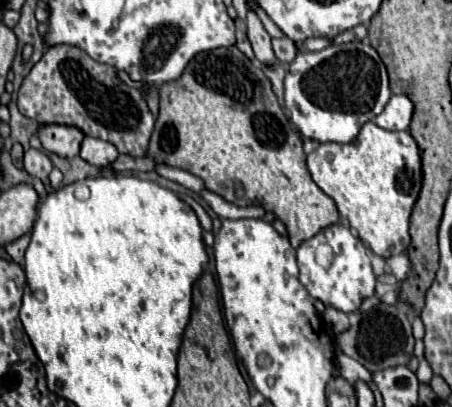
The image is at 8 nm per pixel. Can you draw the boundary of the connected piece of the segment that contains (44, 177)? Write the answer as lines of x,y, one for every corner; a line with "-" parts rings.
34,148
26,150
26,154
24,154
24,170
26,170
30,176
40,178
40,180
46,184
46,188
52,190
50,184
48,184
48,174
50,174
50,170
52,170
52,162
50,162
50,158
48,158
44,152
38,152
38,150
34,150

